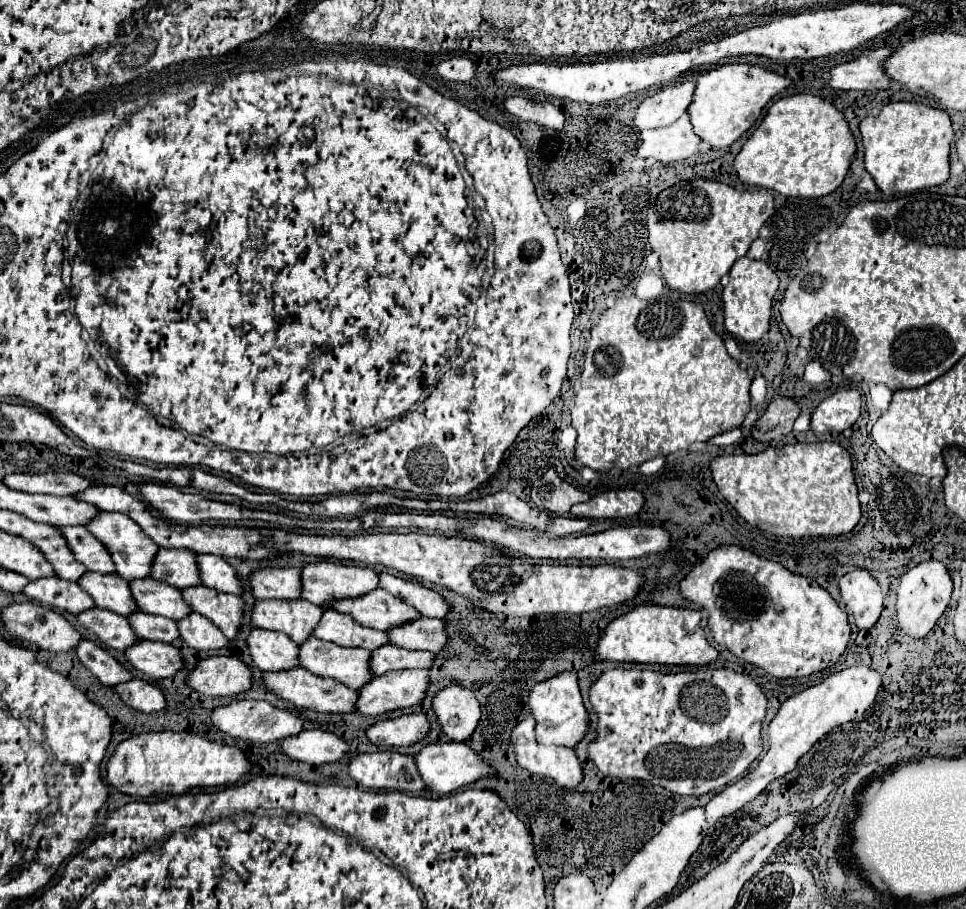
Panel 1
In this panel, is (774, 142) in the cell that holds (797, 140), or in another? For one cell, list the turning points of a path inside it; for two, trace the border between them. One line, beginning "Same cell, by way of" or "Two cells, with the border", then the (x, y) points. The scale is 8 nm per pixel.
Same cell, by way of (783, 138)

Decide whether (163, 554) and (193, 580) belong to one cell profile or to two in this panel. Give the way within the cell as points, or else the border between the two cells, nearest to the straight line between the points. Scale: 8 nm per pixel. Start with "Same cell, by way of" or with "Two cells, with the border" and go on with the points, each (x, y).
Same cell, by way of (186, 564)

